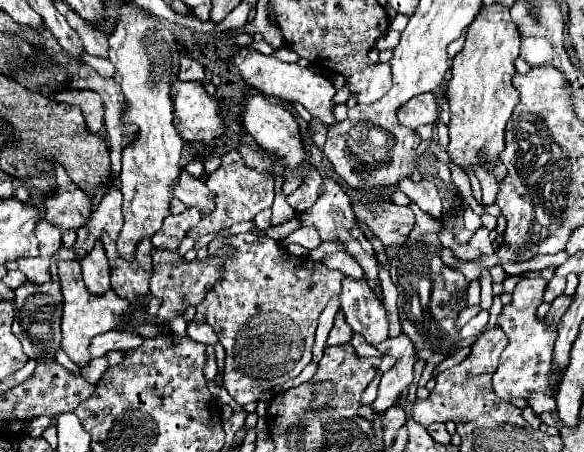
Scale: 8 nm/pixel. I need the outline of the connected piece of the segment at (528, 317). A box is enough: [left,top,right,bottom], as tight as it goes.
[492,278,558,400]

